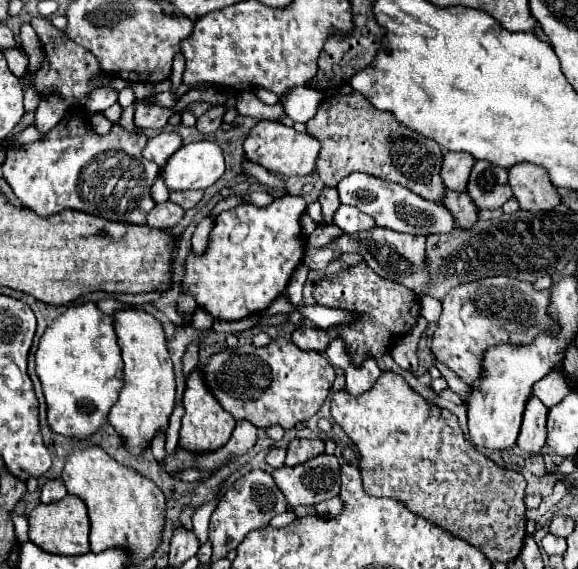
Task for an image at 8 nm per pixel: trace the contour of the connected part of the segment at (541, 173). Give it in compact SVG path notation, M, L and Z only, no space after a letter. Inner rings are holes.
M517 163L509 167L509 185L521 209L551 211L561 203L549 173L533 163Z

